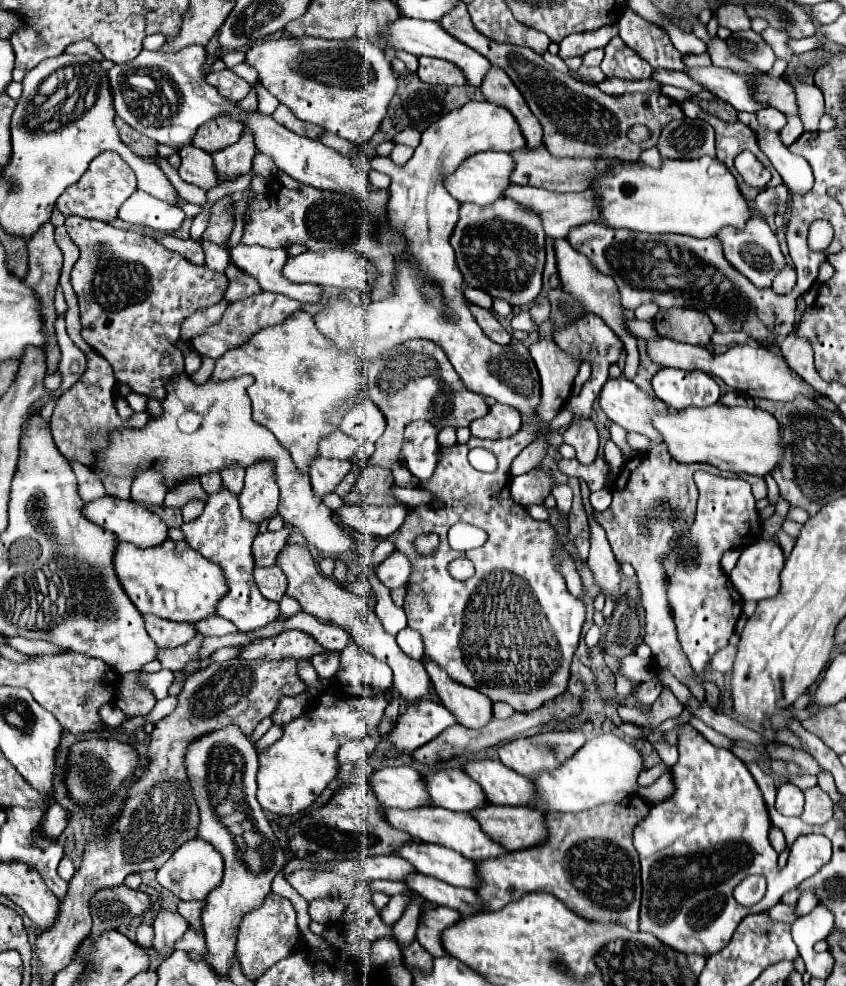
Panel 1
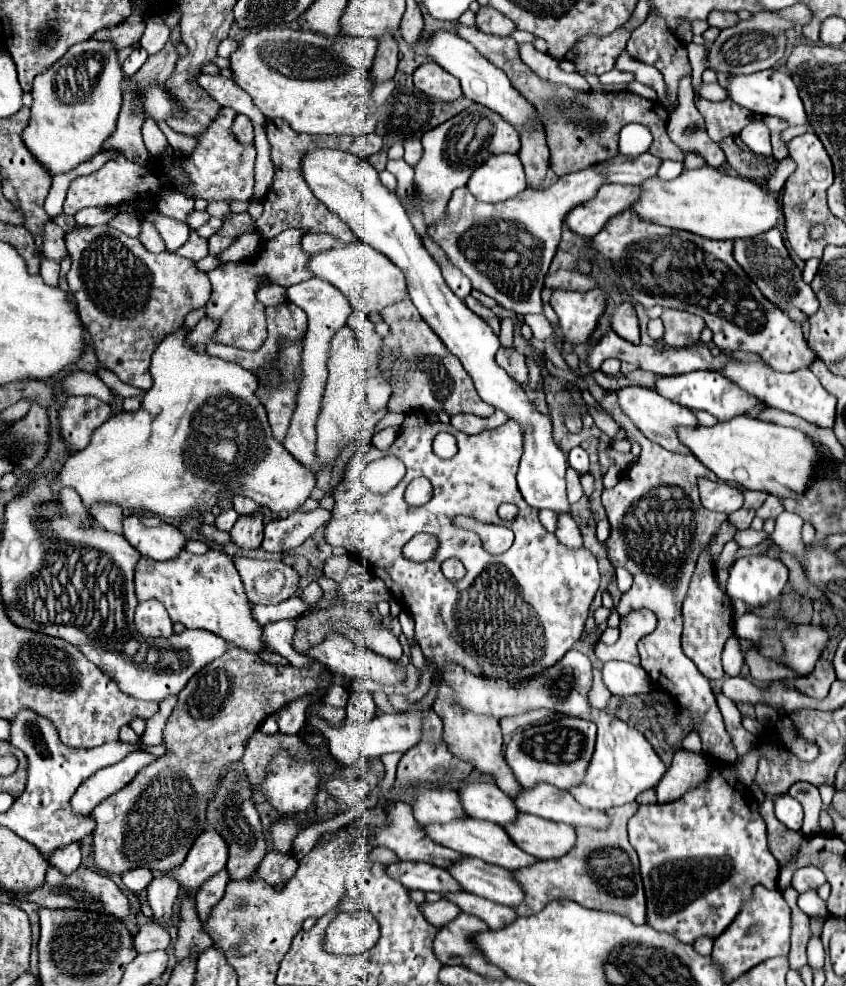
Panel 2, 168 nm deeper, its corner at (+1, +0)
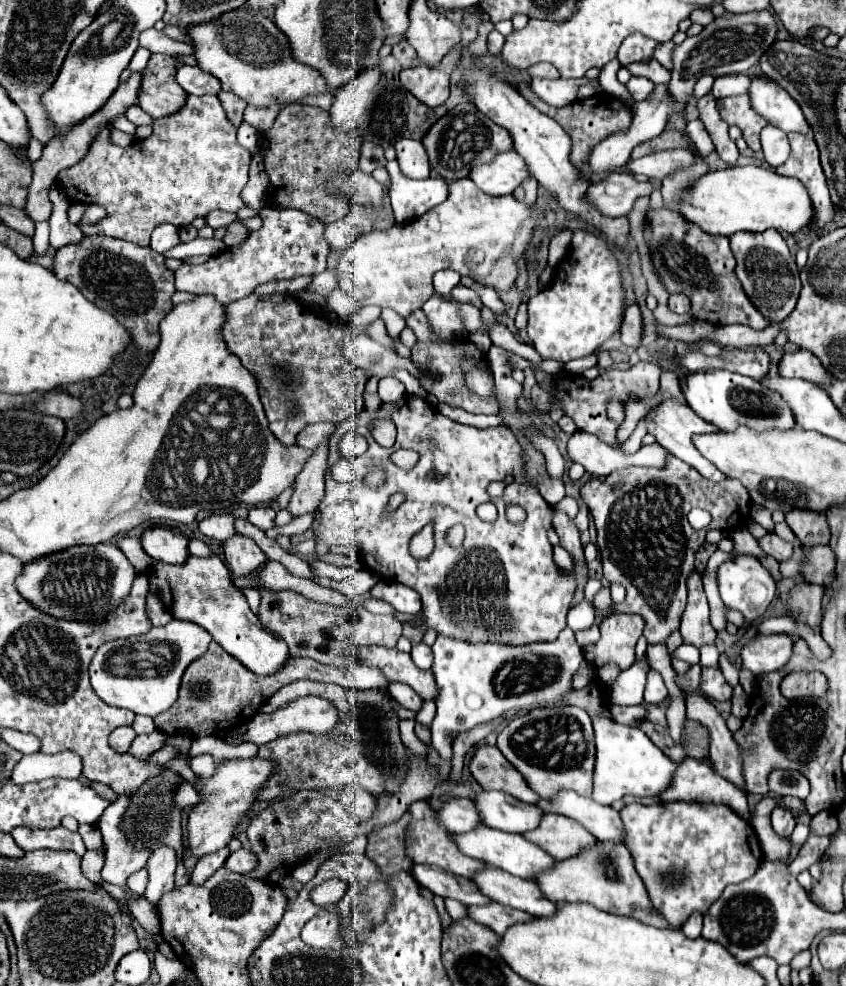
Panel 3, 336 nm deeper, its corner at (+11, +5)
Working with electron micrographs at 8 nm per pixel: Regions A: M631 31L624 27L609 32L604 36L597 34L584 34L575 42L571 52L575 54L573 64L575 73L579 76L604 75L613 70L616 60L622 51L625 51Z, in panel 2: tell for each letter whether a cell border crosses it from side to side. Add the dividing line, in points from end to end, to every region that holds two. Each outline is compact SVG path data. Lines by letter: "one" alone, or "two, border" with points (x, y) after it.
A: one

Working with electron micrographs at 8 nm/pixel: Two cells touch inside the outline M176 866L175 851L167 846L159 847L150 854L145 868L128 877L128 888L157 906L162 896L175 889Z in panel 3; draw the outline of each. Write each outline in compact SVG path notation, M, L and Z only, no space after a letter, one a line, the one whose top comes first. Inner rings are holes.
M162 846L154 850L147 860L148 879L143 896L157 906L161 897L175 889L177 858L171 847Z
M142 868L130 875L127 879L128 888L131 889L131 891L134 891L134 893L143 896L145 893L145 889L147 887L147 869Z

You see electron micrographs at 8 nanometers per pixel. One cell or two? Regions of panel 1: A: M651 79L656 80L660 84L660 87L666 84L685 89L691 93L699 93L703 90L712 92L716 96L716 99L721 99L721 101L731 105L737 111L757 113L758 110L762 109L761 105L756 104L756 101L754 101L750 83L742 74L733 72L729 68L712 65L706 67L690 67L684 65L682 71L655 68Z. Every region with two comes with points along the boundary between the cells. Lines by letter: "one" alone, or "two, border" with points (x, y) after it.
A: two, border (682, 70), (693, 79), (704, 89)

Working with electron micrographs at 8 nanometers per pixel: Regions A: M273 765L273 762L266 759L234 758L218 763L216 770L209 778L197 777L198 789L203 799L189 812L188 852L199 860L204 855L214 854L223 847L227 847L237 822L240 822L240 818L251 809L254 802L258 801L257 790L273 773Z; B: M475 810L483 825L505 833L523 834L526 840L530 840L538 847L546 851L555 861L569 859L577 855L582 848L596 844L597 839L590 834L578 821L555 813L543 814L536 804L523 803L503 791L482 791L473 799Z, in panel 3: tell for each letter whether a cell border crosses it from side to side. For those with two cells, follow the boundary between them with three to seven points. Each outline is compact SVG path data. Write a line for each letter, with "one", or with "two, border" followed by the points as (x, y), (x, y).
A: one
B: two, border (543, 814), (534, 828), (522, 833)

